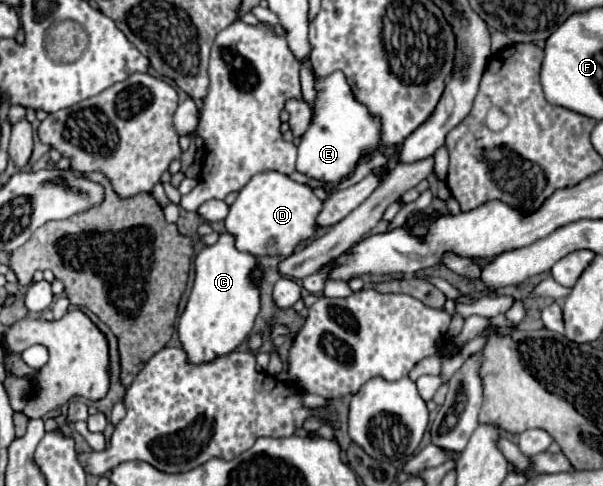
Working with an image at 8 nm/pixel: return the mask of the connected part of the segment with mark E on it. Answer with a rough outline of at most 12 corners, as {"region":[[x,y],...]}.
{"region":[[340,71],[316,79],[296,169],[338,183],[378,149],[380,123]]}

